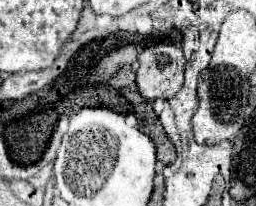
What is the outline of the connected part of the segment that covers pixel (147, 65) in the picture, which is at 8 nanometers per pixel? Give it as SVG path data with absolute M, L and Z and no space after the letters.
M169 43L145 47L139 53L137 87L143 99L171 99L183 85L183 51Z

